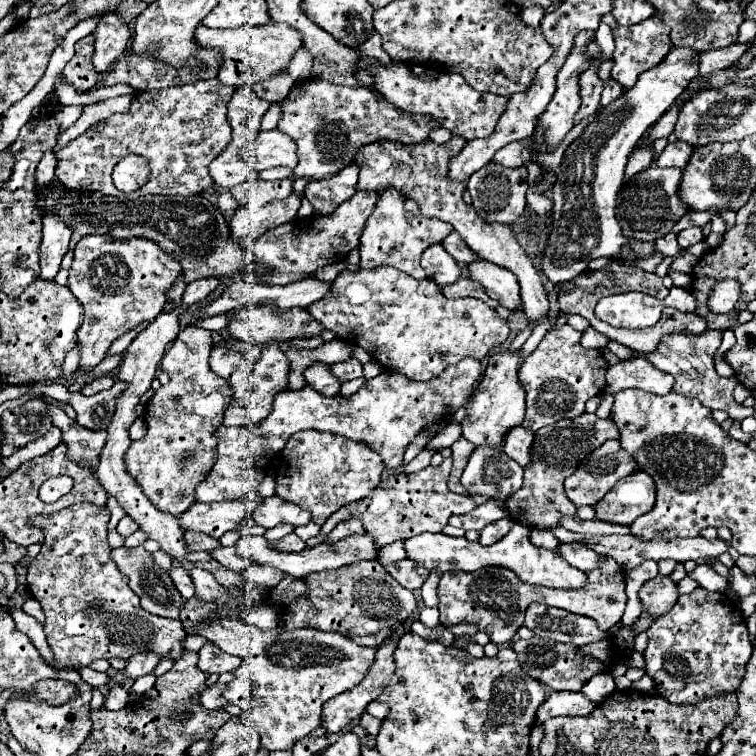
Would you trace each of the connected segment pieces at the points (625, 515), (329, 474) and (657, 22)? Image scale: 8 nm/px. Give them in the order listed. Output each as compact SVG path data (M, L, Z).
M636 470L630 478L622 478L616 486L594 506L596 518L604 522L616 522L630 526L638 516L650 512L656 502L656 486L654 480Z
M316 430L298 432L282 450L280 466L274 474L276 496L302 506L312 514L312 522L322 526L336 510L370 494L378 486L382 470L382 458L360 442Z
M652 16L640 24L634 26L616 26L614 28L614 40L616 40L616 52L614 52L614 68L612 68L612 78L618 80L622 84L622 88L630 88L634 86L634 82L638 80L638 76L644 70L650 70L652 66L656 66L658 62L662 62L662 58L668 54L670 50L670 28L662 24L660 18Z

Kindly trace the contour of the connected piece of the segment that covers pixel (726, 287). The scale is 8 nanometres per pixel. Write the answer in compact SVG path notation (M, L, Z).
M722 280L714 286L714 290L708 298L708 306L712 312L728 312L736 304L736 298L738 298L736 294L732 296L732 282Z

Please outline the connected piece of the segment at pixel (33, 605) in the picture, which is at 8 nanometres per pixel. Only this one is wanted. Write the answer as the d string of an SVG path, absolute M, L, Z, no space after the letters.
M30 597L22 606L22 609L29 615L34 616L42 625L45 622L44 612L39 604L39 602Z

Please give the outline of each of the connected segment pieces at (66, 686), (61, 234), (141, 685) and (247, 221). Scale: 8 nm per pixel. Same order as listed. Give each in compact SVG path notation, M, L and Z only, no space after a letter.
M42 680L42 682L36 682L36 696L56 706L74 698L76 688L64 680Z
M46 214L42 228L42 246L40 246L40 270L42 270L40 278L54 280L54 276L60 270L62 256L68 250L70 236L72 230L64 222Z
M148 674L148 676L140 678L140 680L136 680L134 686L132 686L132 690L138 692L138 694L146 694L154 686L154 682L156 682L156 676L154 674Z
M290 194L286 200L272 202L264 208L258 208L258 210L252 210L248 206L240 206L228 224L230 226L230 238L234 242L242 240L244 236L256 240L266 230L280 226L280 224L286 224L286 222L292 222L298 216L300 200L302 200L302 196Z

